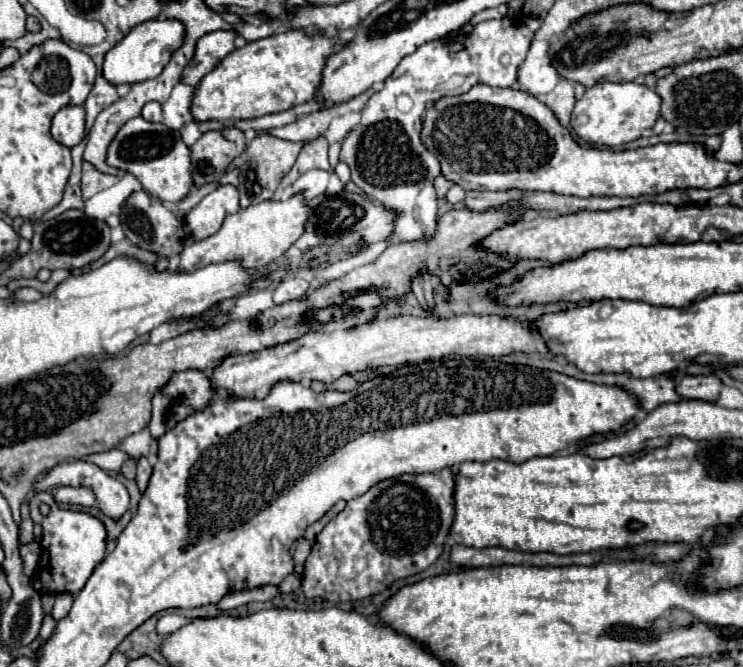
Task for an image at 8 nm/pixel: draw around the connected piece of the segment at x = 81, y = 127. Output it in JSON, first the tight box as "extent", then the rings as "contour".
{"extent":[51,106,85,148],"contour":[[[83,106],[61,108],[53,118],[51,136],[67,148],[77,146],[85,136],[85,110],[83,110]]]}

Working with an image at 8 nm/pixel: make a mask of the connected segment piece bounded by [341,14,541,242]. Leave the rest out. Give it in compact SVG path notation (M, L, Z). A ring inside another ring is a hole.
M519 14L481 22L469 36L457 36L455 42L425 42L413 54L405 56L385 80L383 90L369 98L365 106L367 112L361 112L361 124L353 128L343 142L341 160L349 164L351 180L357 188L397 212L395 234L399 240L429 238L435 230L437 194L433 180L441 174L441 166L437 156L421 142L425 104L443 96L465 94L479 82L501 88L513 86L539 26L539 18Z

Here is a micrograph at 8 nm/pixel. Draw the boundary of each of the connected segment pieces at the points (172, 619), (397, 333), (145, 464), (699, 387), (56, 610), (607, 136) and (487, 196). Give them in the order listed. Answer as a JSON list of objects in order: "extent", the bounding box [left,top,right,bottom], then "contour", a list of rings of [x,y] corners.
[{"extent":[157,614,193,636],"contour":[[[165,614],[159,618],[157,622],[157,634],[161,636],[167,636],[167,634],[173,634],[177,632],[181,626],[189,624],[193,618],[187,618],[187,616],[179,616],[179,614]]]},{"extent":[211,312,551,398],"contour":[[[377,312],[373,320],[353,320],[333,324],[317,332],[309,332],[297,340],[277,344],[259,352],[249,352],[233,358],[225,358],[211,374],[213,386],[223,392],[231,390],[239,398],[263,398],[269,386],[279,380],[321,380],[325,384],[335,382],[343,374],[355,374],[361,370],[373,370],[385,364],[421,364],[425,360],[437,360],[449,354],[463,356],[507,356],[511,352],[539,352],[551,354],[547,342],[539,330],[533,330],[531,320],[519,320],[515,316],[473,316],[453,314],[451,318],[435,316],[403,316]]]},{"extent":[135,456,151,492],"contour":[[[141,456],[137,460],[137,478],[135,478],[135,482],[137,482],[137,486],[139,486],[141,492],[147,488],[149,478],[151,478],[151,464],[149,464],[149,460],[145,456]]]},{"extent":[675,374,721,402],"contour":[[[711,374],[711,376],[685,376],[685,378],[677,380],[675,390],[685,400],[715,402],[721,392],[721,380],[715,374]]]},{"extent":[51,594,73,621],"contour":[[[59,594],[59,596],[57,596],[57,600],[55,600],[55,604],[53,604],[51,618],[55,618],[56,621],[59,621],[67,616],[71,609],[71,602],[73,602],[73,598],[71,598],[69,594]]]},{"extent":[571,82,661,146],"contour":[[[601,82],[597,86],[589,88],[583,94],[583,98],[575,104],[571,126],[583,140],[587,140],[591,144],[621,146],[621,144],[641,138],[643,130],[653,128],[653,124],[659,118],[659,108],[661,108],[661,96],[645,84]]]},{"extent":[465,190,521,212],"contour":[[[467,190],[465,192],[465,204],[467,204],[467,210],[485,212],[489,208],[505,206],[509,200],[519,200],[519,196],[521,196],[519,190],[509,190],[509,192],[477,192],[477,190]]]}]

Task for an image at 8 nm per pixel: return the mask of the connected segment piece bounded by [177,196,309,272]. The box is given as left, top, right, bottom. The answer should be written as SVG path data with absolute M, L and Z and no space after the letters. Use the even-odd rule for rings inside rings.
M291 196L285 202L269 200L269 202L261 202L257 206L239 210L237 214L229 214L223 226L219 228L219 232L183 248L177 272L193 272L207 264L231 262L231 260L239 260L245 270L257 270L261 266L267 266L269 262L281 258L283 252L301 236L307 214L309 214L309 208L305 206L301 196Z

